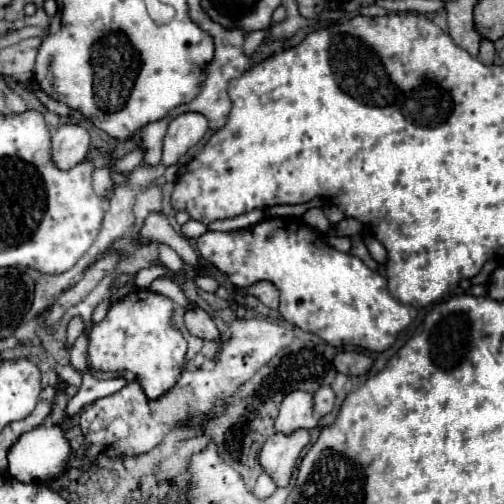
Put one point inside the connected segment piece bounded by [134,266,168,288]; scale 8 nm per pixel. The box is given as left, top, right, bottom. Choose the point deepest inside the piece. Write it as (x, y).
(144, 279)

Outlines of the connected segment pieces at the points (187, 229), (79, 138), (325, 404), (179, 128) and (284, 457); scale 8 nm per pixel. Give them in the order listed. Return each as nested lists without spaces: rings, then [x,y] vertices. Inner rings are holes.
[[[188,220],[184,226],[182,226],[182,234],[186,238],[200,238],[204,232],[208,232],[208,226],[202,224],[202,222],[196,222],[196,220]]]
[[[62,124],[52,130],[52,160],[62,170],[82,162],[90,150],[90,134],[80,124]]]
[[[322,386],[316,394],[314,394],[314,410],[320,416],[326,416],[332,408],[334,408],[334,392],[330,386]]]
[[[188,112],[176,116],[164,136],[162,164],[176,164],[204,134],[208,132],[208,120],[202,114]]]
[[[300,428],[292,434],[276,432],[260,450],[260,464],[276,486],[288,486],[292,470],[300,458],[302,448],[310,442],[310,432]]]

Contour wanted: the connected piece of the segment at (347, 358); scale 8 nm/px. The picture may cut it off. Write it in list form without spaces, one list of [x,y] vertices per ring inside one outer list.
[[[340,352],[334,356],[334,368],[346,376],[366,374],[372,368],[372,358],[364,352]]]

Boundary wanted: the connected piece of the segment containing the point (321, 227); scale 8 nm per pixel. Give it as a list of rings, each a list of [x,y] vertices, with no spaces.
[[[310,208],[302,218],[304,218],[304,222],[306,222],[308,226],[316,228],[318,232],[328,232],[328,230],[332,228],[332,224],[330,224],[328,218],[324,216],[322,208]]]

